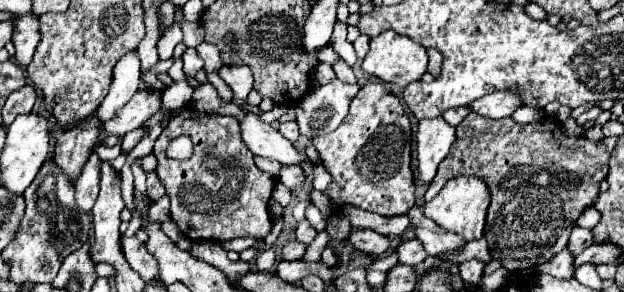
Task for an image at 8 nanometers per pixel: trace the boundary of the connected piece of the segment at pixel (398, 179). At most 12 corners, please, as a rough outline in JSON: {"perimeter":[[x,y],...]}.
{"perimeter":[[365,84],[313,146],[333,214],[415,204],[411,124]]}

